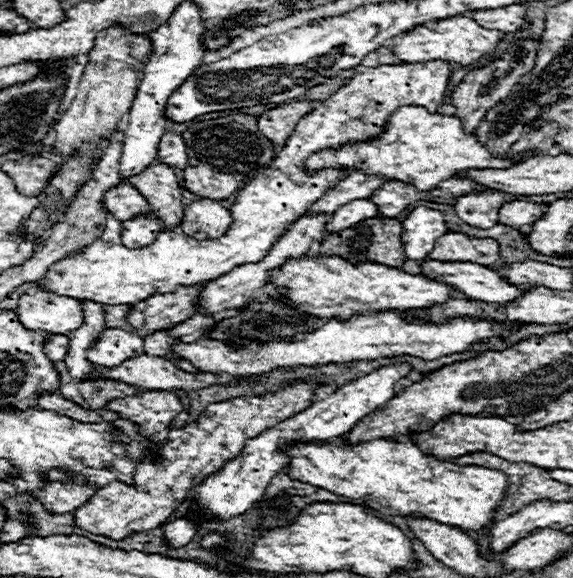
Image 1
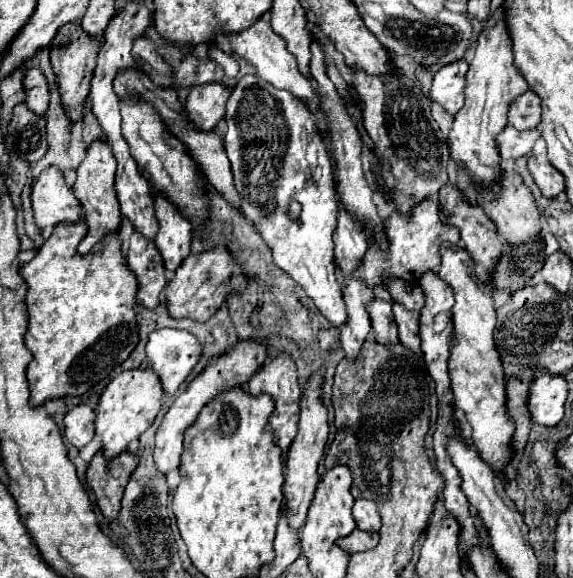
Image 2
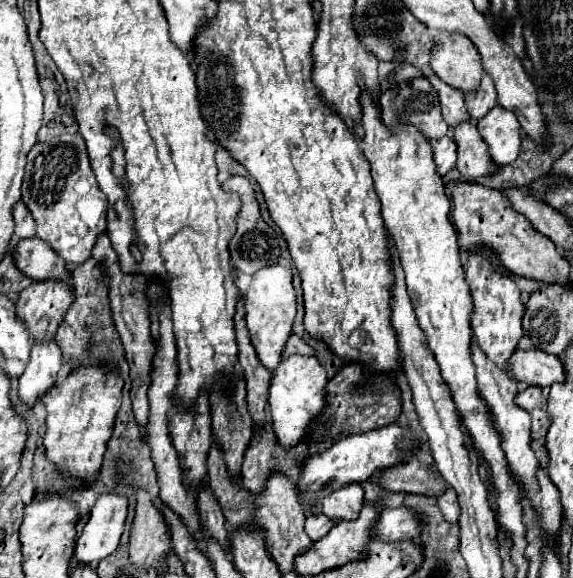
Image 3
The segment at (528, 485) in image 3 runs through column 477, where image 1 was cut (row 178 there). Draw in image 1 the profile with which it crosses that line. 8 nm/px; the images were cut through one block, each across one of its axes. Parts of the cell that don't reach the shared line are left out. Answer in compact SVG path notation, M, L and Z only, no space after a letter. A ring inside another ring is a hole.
M356 172L346 176L342 182L338 182L334 188L330 188L320 200L316 200L306 214L334 214L336 208L340 208L344 202L356 200L356 198L368 198L376 188L380 188L384 182L382 178L366 178L364 174Z

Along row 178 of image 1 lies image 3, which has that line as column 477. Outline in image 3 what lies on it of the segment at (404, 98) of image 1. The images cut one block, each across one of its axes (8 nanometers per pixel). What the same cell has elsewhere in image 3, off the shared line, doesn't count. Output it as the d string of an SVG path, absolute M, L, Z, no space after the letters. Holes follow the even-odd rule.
M474 252L470 254L466 266L466 282L470 286L470 296L474 302L474 312L470 316L472 332L478 342L478 346L486 352L486 356L502 370L506 370L506 360L514 354L518 340L522 338L522 314L524 304L520 300L520 288L516 282L500 272L488 256Z

